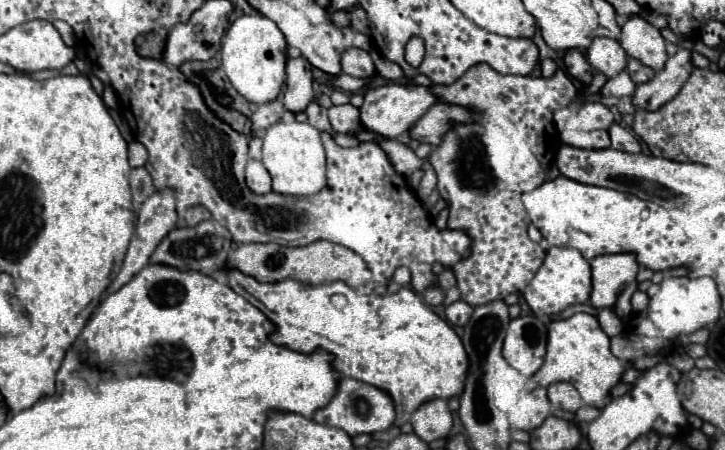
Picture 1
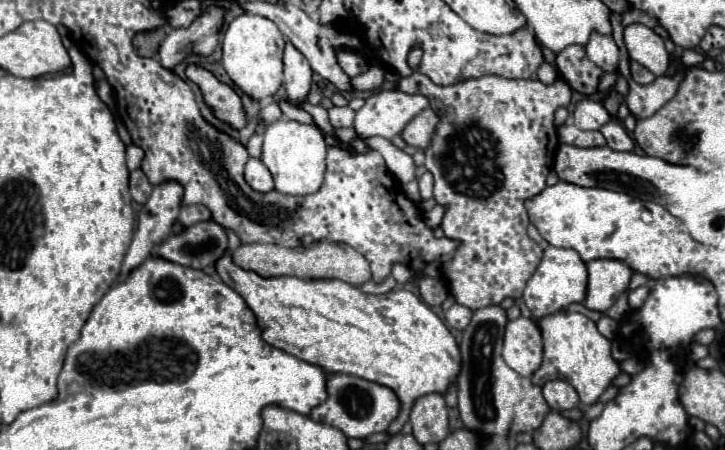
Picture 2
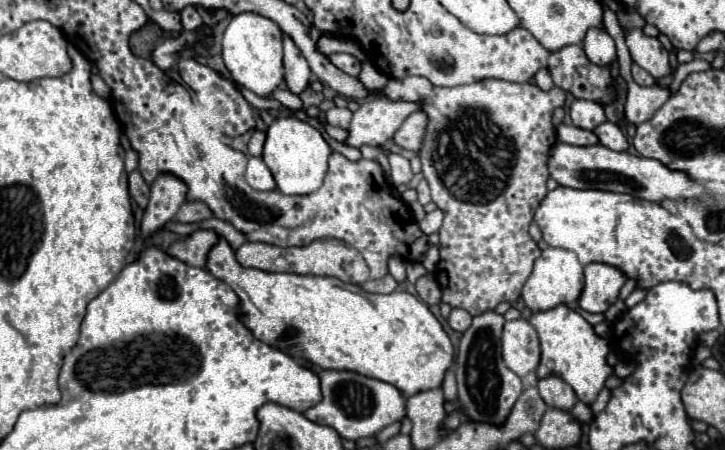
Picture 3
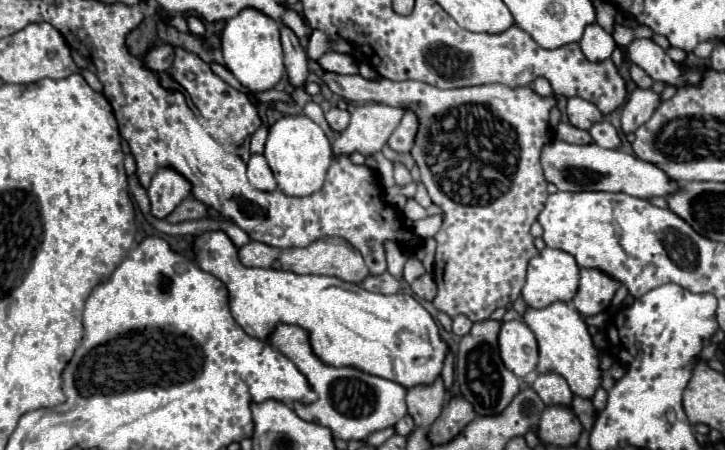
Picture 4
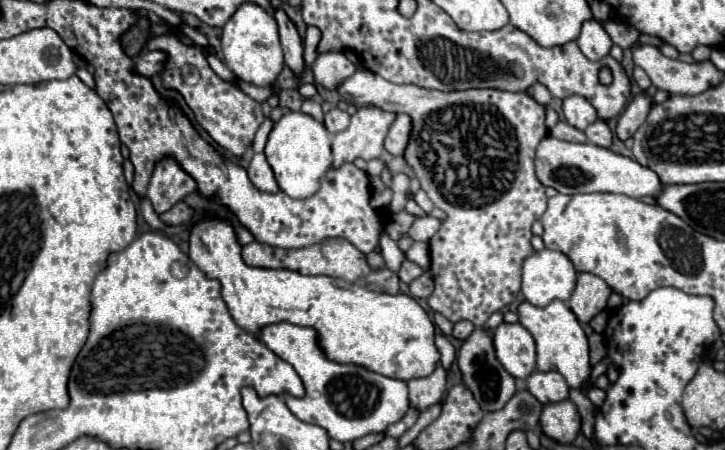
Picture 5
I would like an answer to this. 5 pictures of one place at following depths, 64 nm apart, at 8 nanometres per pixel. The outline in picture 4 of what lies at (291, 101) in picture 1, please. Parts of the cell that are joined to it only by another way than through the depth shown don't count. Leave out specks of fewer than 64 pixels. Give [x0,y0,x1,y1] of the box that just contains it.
[280,28,308,88]

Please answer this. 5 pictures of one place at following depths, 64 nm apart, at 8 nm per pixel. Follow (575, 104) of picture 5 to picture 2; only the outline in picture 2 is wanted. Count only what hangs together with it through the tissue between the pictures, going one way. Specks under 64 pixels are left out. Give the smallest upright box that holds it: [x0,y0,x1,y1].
[574,100,612,130]

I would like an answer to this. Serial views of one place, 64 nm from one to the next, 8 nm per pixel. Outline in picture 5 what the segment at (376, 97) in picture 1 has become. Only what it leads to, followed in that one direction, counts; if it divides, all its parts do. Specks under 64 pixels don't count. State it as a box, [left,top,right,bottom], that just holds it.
[332,106,396,168]

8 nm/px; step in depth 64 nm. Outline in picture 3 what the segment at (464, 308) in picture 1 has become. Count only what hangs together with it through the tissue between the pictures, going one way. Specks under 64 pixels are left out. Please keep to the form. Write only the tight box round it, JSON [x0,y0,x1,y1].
[448,308,472,332]

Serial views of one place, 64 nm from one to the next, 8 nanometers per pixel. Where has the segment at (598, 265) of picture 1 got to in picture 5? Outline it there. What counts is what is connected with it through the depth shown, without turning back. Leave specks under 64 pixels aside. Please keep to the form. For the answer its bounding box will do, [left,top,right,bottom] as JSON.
[568,272,612,324]

